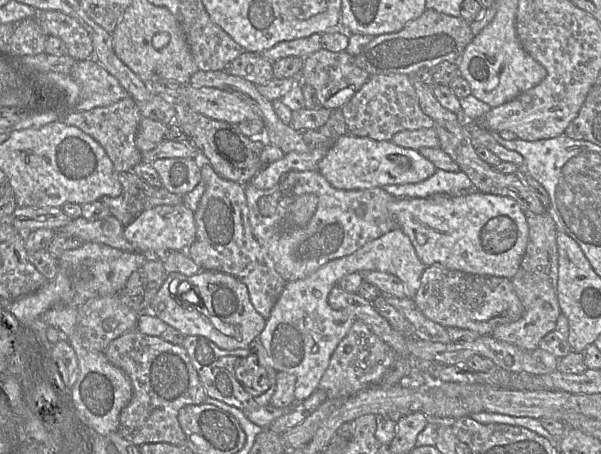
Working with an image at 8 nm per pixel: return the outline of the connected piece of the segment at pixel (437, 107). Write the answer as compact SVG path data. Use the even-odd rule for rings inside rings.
M412 81L413 87L418 97L419 106L422 111L429 116L433 122L433 129L440 140L440 148L447 153L471 180L473 190L485 194L506 196L514 199L524 211L530 211L534 214L543 214L548 208L543 202L540 202L533 190L522 180L520 173L502 174L494 167L481 160L474 147L467 125L463 123L461 115L456 115L444 108L433 94L432 88L419 81Z

